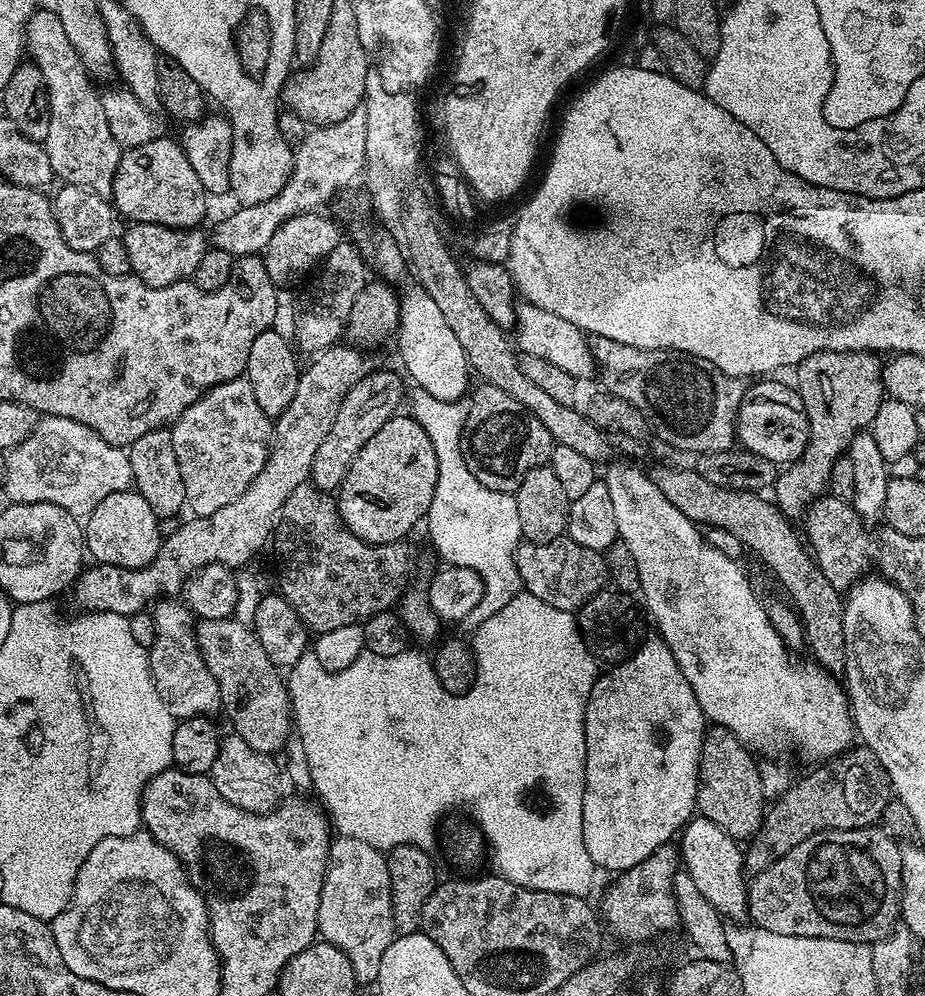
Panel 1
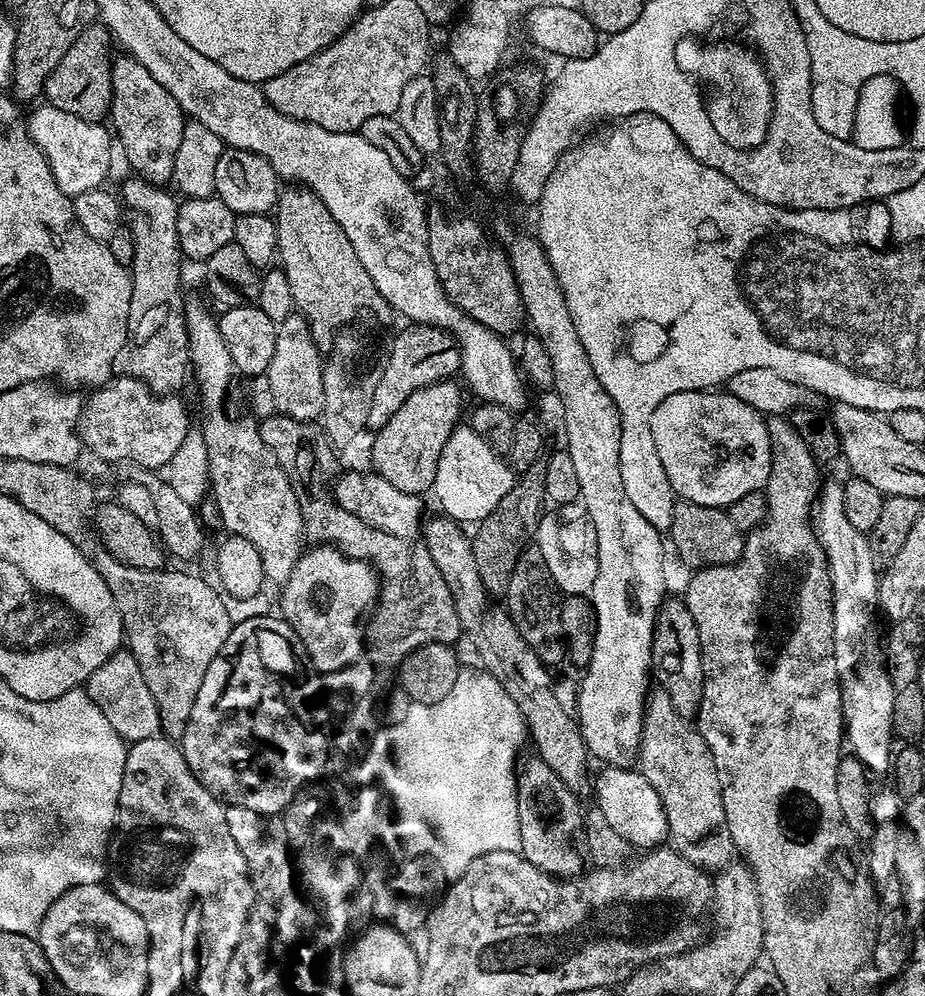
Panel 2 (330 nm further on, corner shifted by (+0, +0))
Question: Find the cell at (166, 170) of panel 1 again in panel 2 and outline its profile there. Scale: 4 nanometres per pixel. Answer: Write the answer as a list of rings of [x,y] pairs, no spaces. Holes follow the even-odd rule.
[[[120,54],[112,60],[112,107],[110,109],[111,131],[118,141],[118,148],[124,151],[128,164],[135,175],[151,184],[167,185],[174,174],[174,158],[178,154],[178,145],[182,142],[182,130],[186,117],[178,102],[174,102],[174,94],[167,92],[162,85],[136,59],[127,54]]]

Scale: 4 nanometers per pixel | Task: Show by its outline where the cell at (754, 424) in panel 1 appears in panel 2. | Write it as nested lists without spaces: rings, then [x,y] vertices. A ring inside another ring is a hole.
[[[727,390],[670,394],[652,412],[647,431],[654,434],[662,470],[681,501],[724,510],[768,483],[772,461],[768,421]]]

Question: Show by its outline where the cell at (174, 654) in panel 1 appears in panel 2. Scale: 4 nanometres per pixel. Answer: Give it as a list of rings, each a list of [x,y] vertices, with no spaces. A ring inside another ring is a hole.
[[[121,650],[116,652],[86,682],[88,696],[106,714],[106,722],[114,726],[114,730],[125,740],[141,740],[151,736],[161,735],[160,715],[158,714],[158,702],[154,702],[154,694],[150,694],[150,688],[146,686],[146,678],[142,678],[142,670],[138,670],[138,662],[131,652]]]

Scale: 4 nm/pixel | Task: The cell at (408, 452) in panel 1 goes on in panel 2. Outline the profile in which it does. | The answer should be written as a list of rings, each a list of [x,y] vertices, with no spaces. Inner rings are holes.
[[[452,378],[439,380],[436,384],[422,386],[402,402],[394,418],[386,422],[375,433],[372,440],[372,464],[375,473],[386,478],[388,482],[406,494],[424,494],[432,487],[438,458],[446,438],[461,423],[460,388],[461,385]]]

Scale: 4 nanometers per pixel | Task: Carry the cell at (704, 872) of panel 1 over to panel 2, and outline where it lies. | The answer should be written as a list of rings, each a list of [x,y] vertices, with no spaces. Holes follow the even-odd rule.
[[[601,767],[601,772],[594,776],[594,797],[600,807],[603,823],[613,827],[626,842],[640,850],[651,850],[663,845],[668,840],[668,823],[662,810],[662,802],[658,794],[654,794],[654,786],[646,782],[646,778],[631,767]]]

